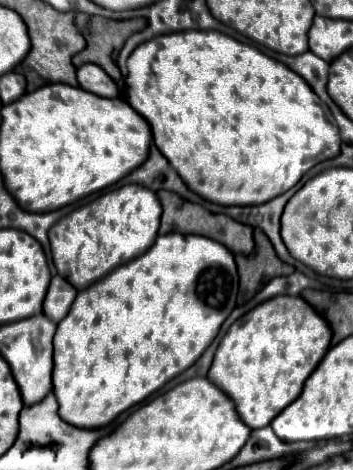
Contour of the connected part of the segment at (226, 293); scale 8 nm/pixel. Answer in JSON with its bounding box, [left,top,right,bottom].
[53,234,237,428]

